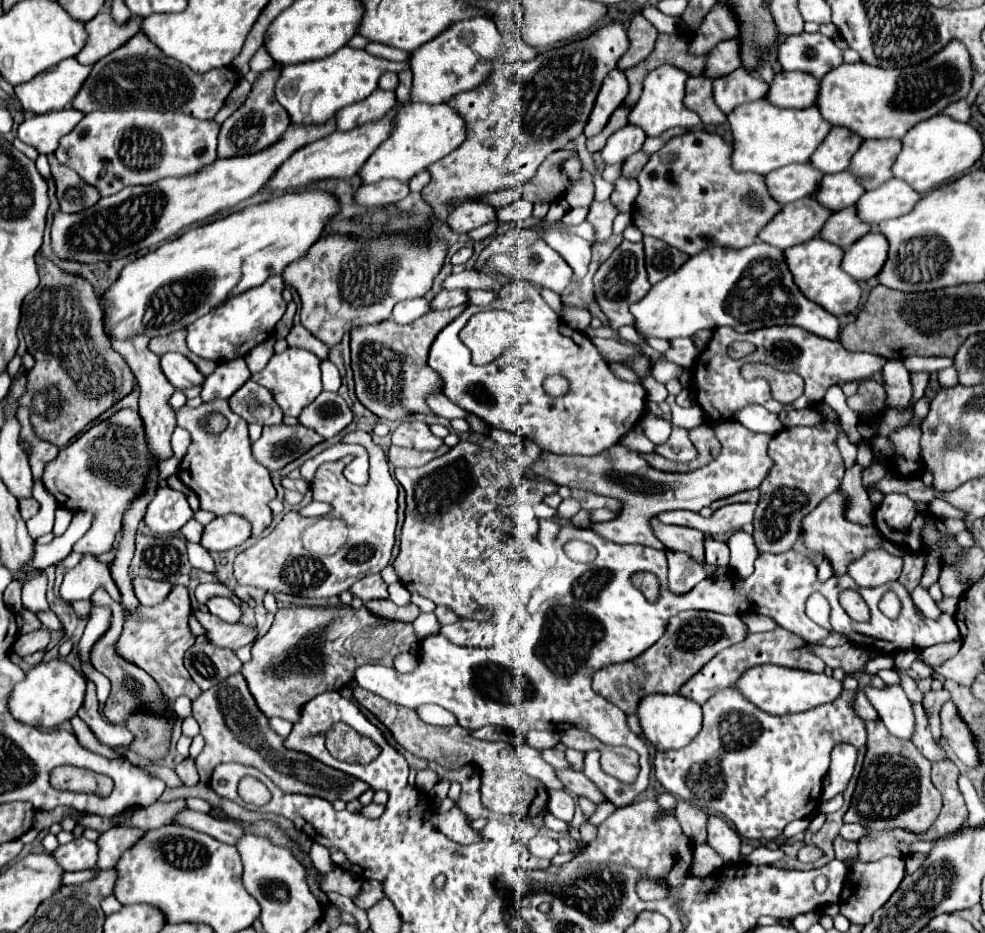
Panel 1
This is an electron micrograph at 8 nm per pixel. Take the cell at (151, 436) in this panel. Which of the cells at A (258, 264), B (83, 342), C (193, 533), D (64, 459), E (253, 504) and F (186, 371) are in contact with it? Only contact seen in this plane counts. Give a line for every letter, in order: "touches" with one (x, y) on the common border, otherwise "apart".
A: touches (130, 336)
B: touches (124, 359)
C: apart
D: touches (145, 440)
E: touches (175, 418)
F: touches (165, 376)

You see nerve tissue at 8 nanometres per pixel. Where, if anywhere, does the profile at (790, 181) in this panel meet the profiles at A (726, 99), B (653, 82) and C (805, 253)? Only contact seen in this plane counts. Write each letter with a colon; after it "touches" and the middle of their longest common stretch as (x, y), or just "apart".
A: apart
B: apart
C: apart

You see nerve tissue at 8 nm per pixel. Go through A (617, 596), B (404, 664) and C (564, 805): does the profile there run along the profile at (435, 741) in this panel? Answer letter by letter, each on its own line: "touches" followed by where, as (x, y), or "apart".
A: touches (384, 698)
B: apart
C: touches (547, 799)

